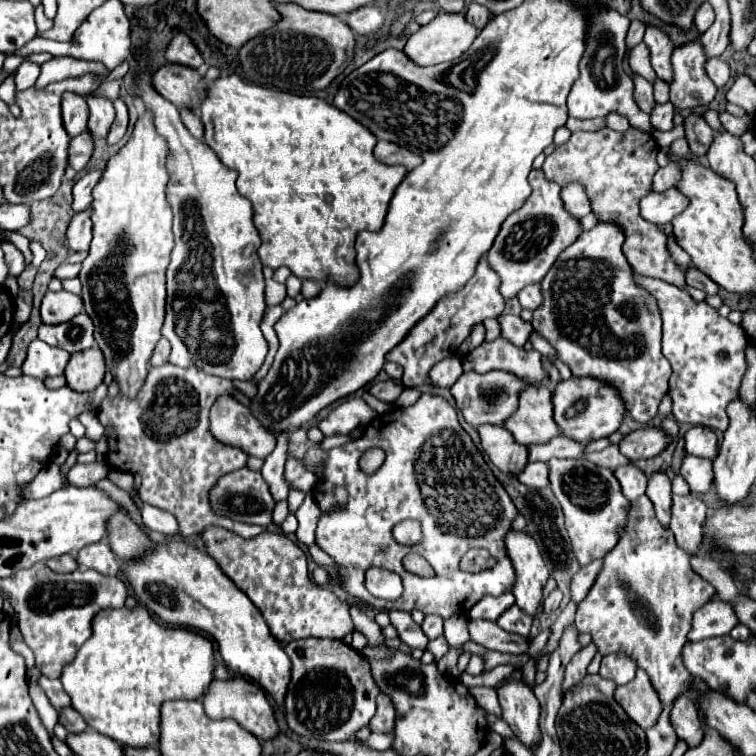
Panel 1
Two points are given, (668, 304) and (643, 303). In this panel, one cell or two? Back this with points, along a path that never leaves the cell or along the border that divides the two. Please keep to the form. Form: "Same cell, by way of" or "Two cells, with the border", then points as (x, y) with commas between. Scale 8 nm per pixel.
Two cells, with the border (633, 271), (635, 284), (646, 290), (656, 300), (662, 318), (662, 353), (670, 362), (672, 368), (668, 384)

